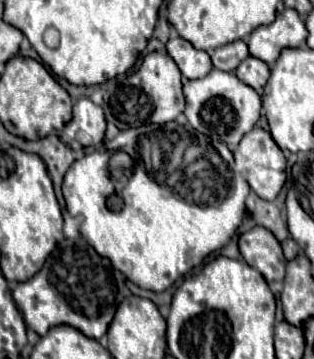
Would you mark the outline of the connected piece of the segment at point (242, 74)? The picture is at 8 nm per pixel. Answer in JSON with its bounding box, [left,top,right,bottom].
[235,57,269,95]

